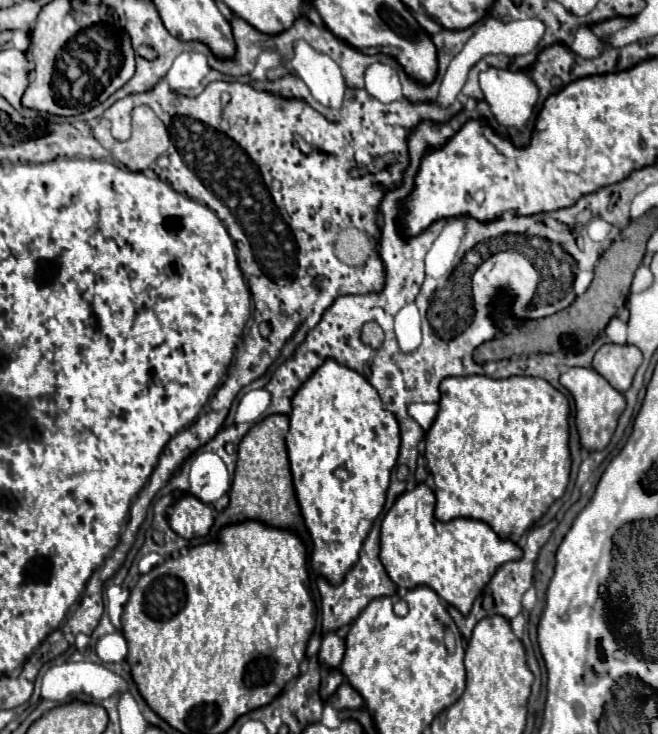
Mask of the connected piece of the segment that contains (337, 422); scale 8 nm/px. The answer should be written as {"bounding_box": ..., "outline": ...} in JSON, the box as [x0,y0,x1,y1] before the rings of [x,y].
{"bounding_box":[286,360,400,586],"outline":[[[326,360],[296,392],[296,398],[292,398],[290,432],[286,436],[286,446],[298,508],[312,540],[312,572],[338,586],[348,570],[358,562],[362,542],[384,508],[390,470],[396,464],[400,448],[398,422],[392,412],[384,410],[380,396],[364,376],[356,374],[348,366],[338,364],[336,360]]]}

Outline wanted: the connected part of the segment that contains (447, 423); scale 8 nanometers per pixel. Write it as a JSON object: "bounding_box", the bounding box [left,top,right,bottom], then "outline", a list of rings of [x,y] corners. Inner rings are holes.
{"bounding_box":[424,376,570,542],"outline":[[[450,376],[444,378],[440,384],[440,400],[438,400],[438,414],[434,424],[426,434],[426,450],[424,458],[430,468],[434,480],[434,494],[436,494],[436,512],[434,516],[440,522],[448,522],[452,518],[474,518],[486,522],[502,540],[518,542],[520,536],[542,516],[546,510],[564,494],[570,478],[570,454],[568,454],[568,400],[556,388],[548,386],[542,378],[528,378],[528,376],[510,376],[510,378],[490,378],[490,376]]]}

